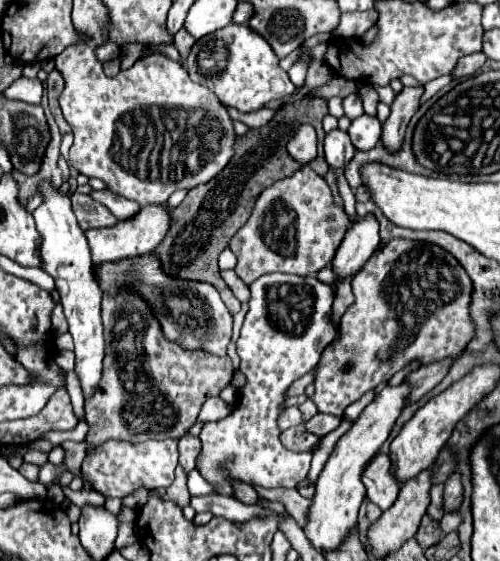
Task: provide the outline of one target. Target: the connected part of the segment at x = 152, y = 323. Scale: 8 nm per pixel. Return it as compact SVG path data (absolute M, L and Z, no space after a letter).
M121 292L117 296L103 296L101 306L103 326L105 326L105 360L103 378L93 394L85 400L85 414L89 432L85 438L87 452L99 448L105 440L165 440L181 438L197 422L203 402L209 396L219 396L219 392L231 384L233 366L229 358L219 358L201 350L183 350L175 342L167 342L161 334L157 318L153 318L149 306L131 292Z

